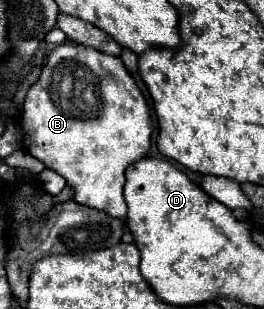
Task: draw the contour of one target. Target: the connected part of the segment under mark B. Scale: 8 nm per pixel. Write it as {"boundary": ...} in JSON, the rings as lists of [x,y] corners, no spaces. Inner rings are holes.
{"boundary":[[[62,43],[50,55],[46,65],[42,67],[40,79],[28,89],[24,111],[20,119],[20,127],[24,131],[24,149],[40,159],[48,169],[56,171],[66,179],[70,187],[74,187],[74,199],[94,209],[110,211],[112,217],[126,219],[126,203],[124,203],[124,171],[130,163],[146,157],[150,149],[152,123],[146,99],[142,97],[138,85],[126,71],[120,57],[110,57],[92,47],[84,47],[78,43]],[[94,89],[98,97],[98,105],[102,111],[84,111],[84,91]]]}

